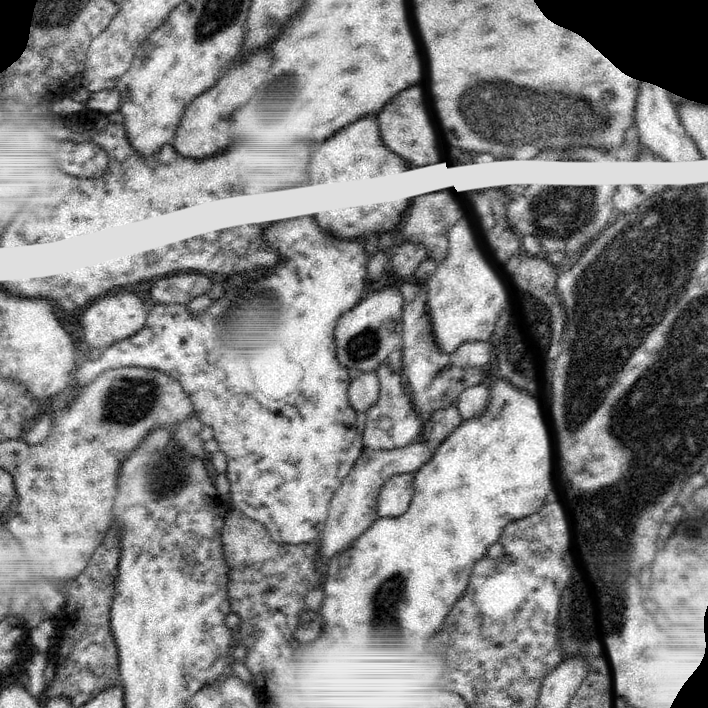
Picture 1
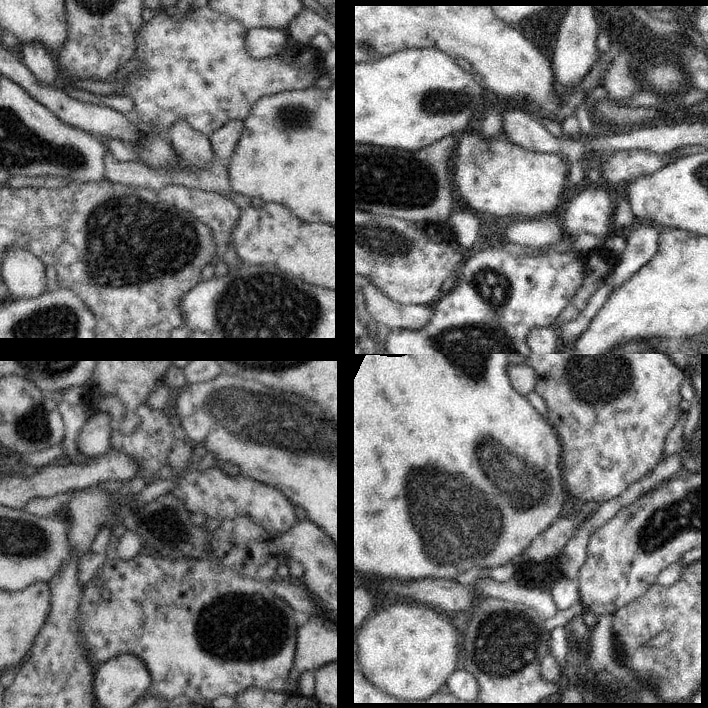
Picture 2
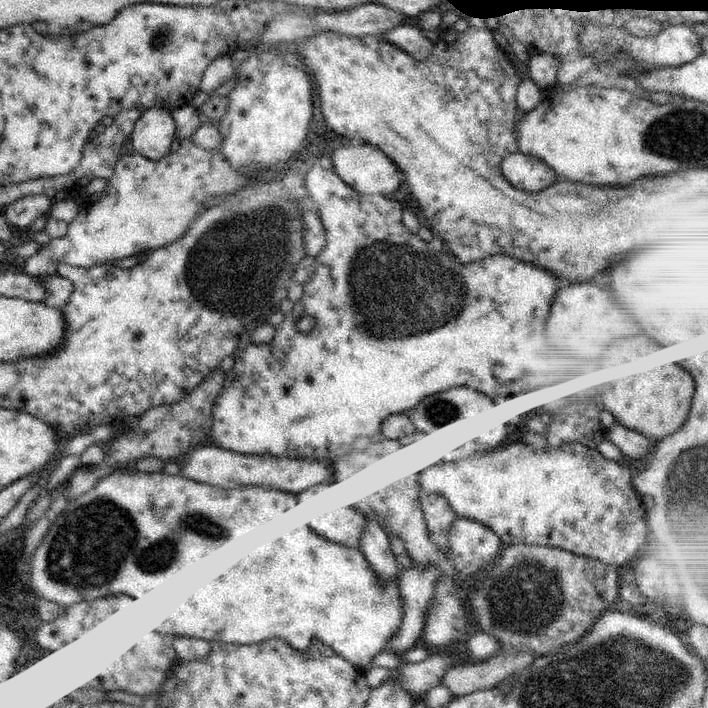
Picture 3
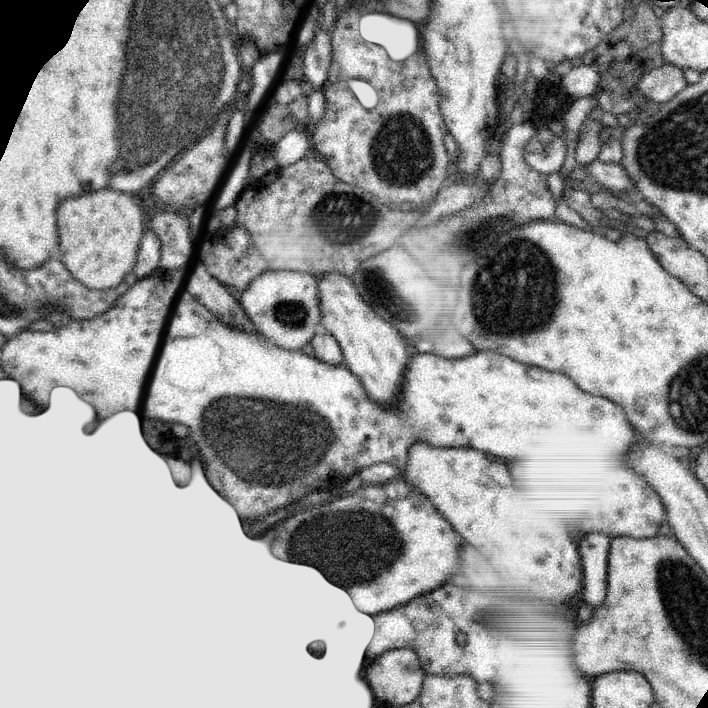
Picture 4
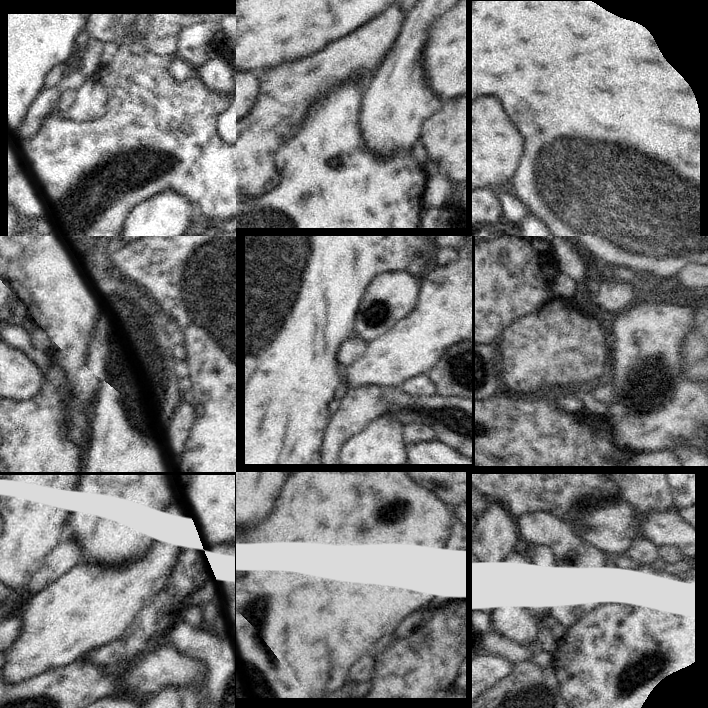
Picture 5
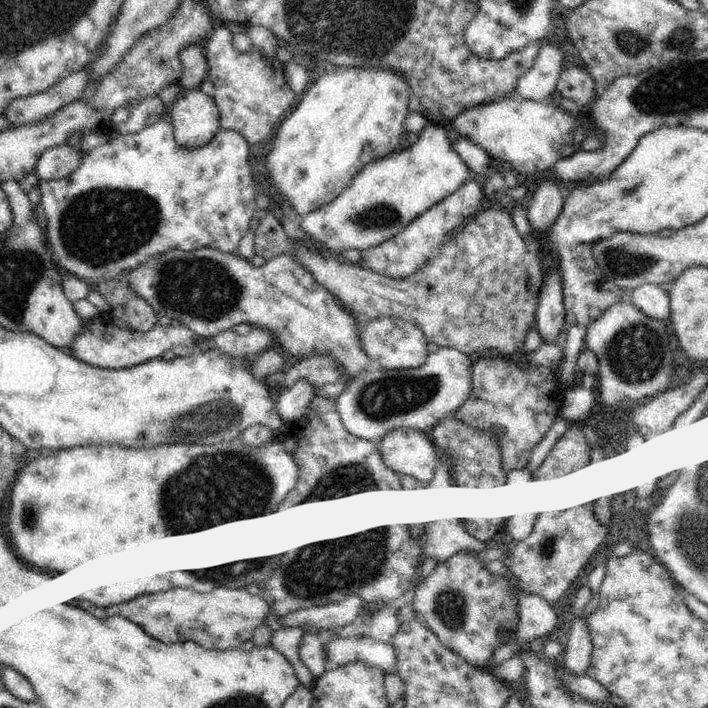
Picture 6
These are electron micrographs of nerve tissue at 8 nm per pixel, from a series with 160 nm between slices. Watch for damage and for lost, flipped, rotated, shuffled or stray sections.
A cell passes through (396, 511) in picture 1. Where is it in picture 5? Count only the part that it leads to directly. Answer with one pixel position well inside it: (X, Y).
(381, 444)

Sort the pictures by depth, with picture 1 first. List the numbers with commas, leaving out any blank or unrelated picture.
1, 3, 5, 4, 6, 2

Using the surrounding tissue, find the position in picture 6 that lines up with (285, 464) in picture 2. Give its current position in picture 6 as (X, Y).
(124, 390)

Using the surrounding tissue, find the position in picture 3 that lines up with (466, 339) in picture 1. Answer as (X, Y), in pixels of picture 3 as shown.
(489, 525)

